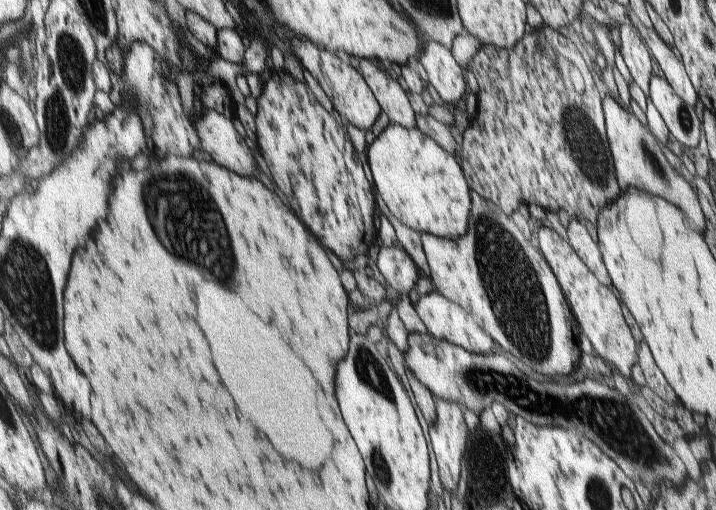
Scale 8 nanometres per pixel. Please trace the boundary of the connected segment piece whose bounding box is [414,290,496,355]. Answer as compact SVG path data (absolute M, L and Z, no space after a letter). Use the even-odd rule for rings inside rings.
M436 290L419 297L420 299L416 302L414 308L431 335L435 335L440 340L446 340L446 342L451 342L456 346L461 346L466 351L476 354L485 355L496 350L495 342L490 338L490 335L485 330L482 330L482 327L475 324L475 319L472 318L471 314L468 314L468 311L460 308L451 299L444 298L444 295Z

